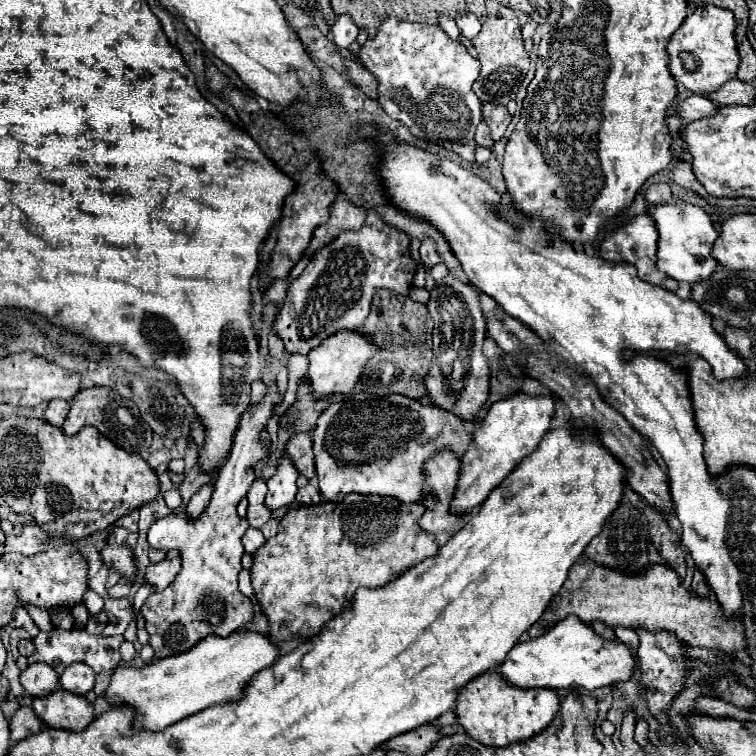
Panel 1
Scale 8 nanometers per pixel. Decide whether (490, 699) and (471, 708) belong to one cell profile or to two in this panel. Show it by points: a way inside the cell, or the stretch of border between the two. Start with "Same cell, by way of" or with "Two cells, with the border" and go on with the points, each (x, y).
Same cell, by way of (483, 707)

